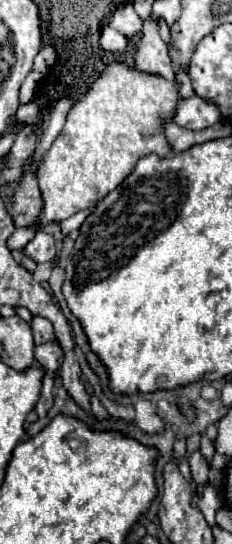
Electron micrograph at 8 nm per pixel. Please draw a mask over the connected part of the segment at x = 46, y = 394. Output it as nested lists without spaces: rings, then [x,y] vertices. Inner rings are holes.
[[[45,373],[43,375],[43,385],[41,385],[41,397],[35,405],[35,411],[43,419],[51,407],[53,407],[53,375]]]

